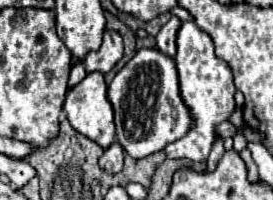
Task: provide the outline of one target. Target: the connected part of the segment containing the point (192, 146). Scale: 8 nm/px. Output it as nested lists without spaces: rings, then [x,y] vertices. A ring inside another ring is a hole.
[[[184,21],[176,33],[176,69],[178,69],[178,83],[180,83],[180,97],[188,105],[194,125],[192,129],[178,141],[168,143],[164,153],[168,159],[190,159],[194,163],[202,163],[208,159],[212,143],[216,141],[216,125],[228,121],[234,113],[234,77],[232,69],[226,61],[214,55],[212,39],[196,27],[194,21]]]

